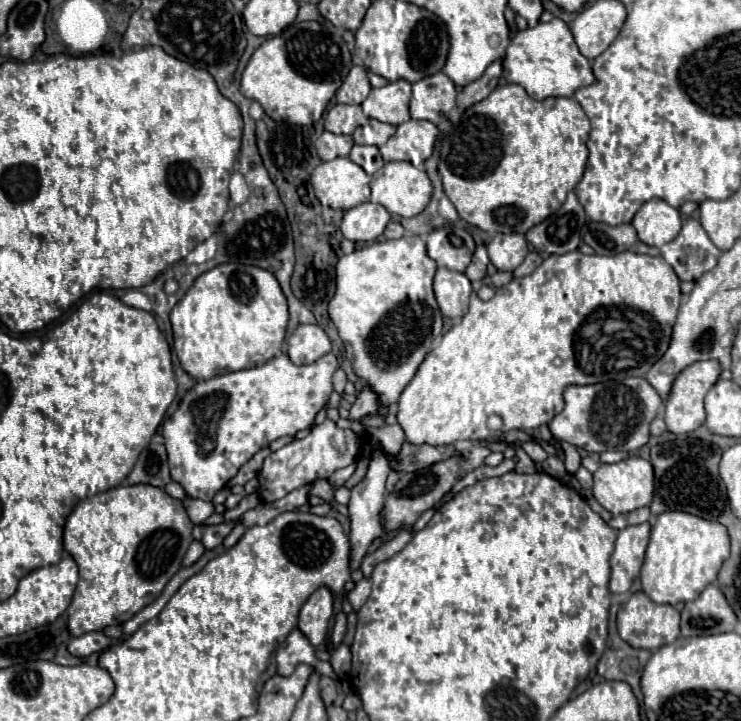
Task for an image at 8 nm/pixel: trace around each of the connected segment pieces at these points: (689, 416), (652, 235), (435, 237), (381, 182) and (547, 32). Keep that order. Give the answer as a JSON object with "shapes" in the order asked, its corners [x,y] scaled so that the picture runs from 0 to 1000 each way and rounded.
{"shapes":[[[[969,501],[934,503],[923,515],[918,515],[918,520],[910,526],[907,542],[904,542],[901,553],[899,553],[896,584],[899,584],[901,598],[907,598],[907,601],[928,601],[928,598],[937,598],[939,592],[945,592],[950,587],[950,581],[953,581],[953,573],[950,573],[950,548],[969,528],[972,515],[974,512],[972,512]]],[[[877,276],[866,284],[866,290],[856,298],[853,312],[861,320],[861,331],[872,340],[893,343],[907,334],[920,315],[918,293],[901,284],[893,276]]],[[[599,312],[586,318],[575,331],[578,354],[602,373],[626,376],[642,348],[642,334],[626,315]]],[[[534,223],[534,226],[521,226],[513,237],[505,237],[499,243],[499,282],[518,284],[526,295],[540,298],[540,301],[561,301],[572,287],[578,284],[578,276],[583,273],[583,254],[575,243],[575,237],[567,237],[556,232],[556,226]]],[[[753,24],[740,32],[729,29],[723,37],[704,40],[691,51],[677,85],[677,107],[686,115],[704,118],[718,137],[729,140],[740,135],[772,135],[777,123],[802,115],[799,85],[783,76],[769,37]]]]}

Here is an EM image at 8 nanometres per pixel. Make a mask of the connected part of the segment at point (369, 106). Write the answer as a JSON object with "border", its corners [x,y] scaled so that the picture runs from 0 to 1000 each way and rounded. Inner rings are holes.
{"border":[[[540,110],[513,123],[502,123],[497,137],[489,143],[489,151],[494,162],[510,165],[526,173],[540,173],[553,165],[553,154],[551,154],[553,137],[556,137],[553,115]]]}

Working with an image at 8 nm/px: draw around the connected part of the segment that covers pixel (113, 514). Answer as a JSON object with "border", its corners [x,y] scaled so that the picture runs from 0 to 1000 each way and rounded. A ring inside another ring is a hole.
{"border":[[[197,670],[159,673],[127,689],[111,692],[86,728],[86,759],[108,789],[108,806],[89,847],[94,881],[105,883],[121,875],[138,875],[146,867],[165,867],[197,839],[208,836],[224,809],[235,800],[235,795],[240,795],[246,773],[262,750],[259,731],[262,725],[256,723],[243,692],[229,689],[216,675],[200,675]]]}

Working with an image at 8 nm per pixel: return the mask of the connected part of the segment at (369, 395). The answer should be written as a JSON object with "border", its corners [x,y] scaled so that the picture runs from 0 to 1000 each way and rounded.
{"border":[[[491,534],[491,540],[483,545],[483,551],[480,551],[480,556],[478,556],[475,567],[472,567],[472,581],[480,584],[480,581],[486,581],[486,578],[491,578],[497,573],[507,573],[510,564],[513,564],[510,548],[502,542],[499,534]]]}

